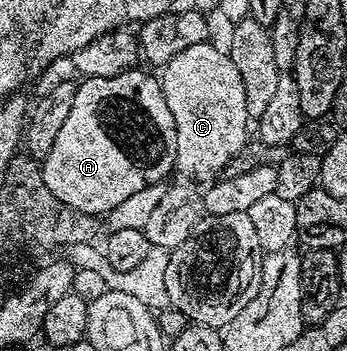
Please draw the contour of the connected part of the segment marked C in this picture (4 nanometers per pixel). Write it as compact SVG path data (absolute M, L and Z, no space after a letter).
M208 41L187 47L187 50L175 55L174 59L169 60L162 68L161 73L163 75L161 74L160 82L164 98L176 125L176 170L195 181L207 177L214 178L249 140L247 124L250 124L251 118L247 115L243 81L235 68L235 63L232 63L222 48L219 50Z

